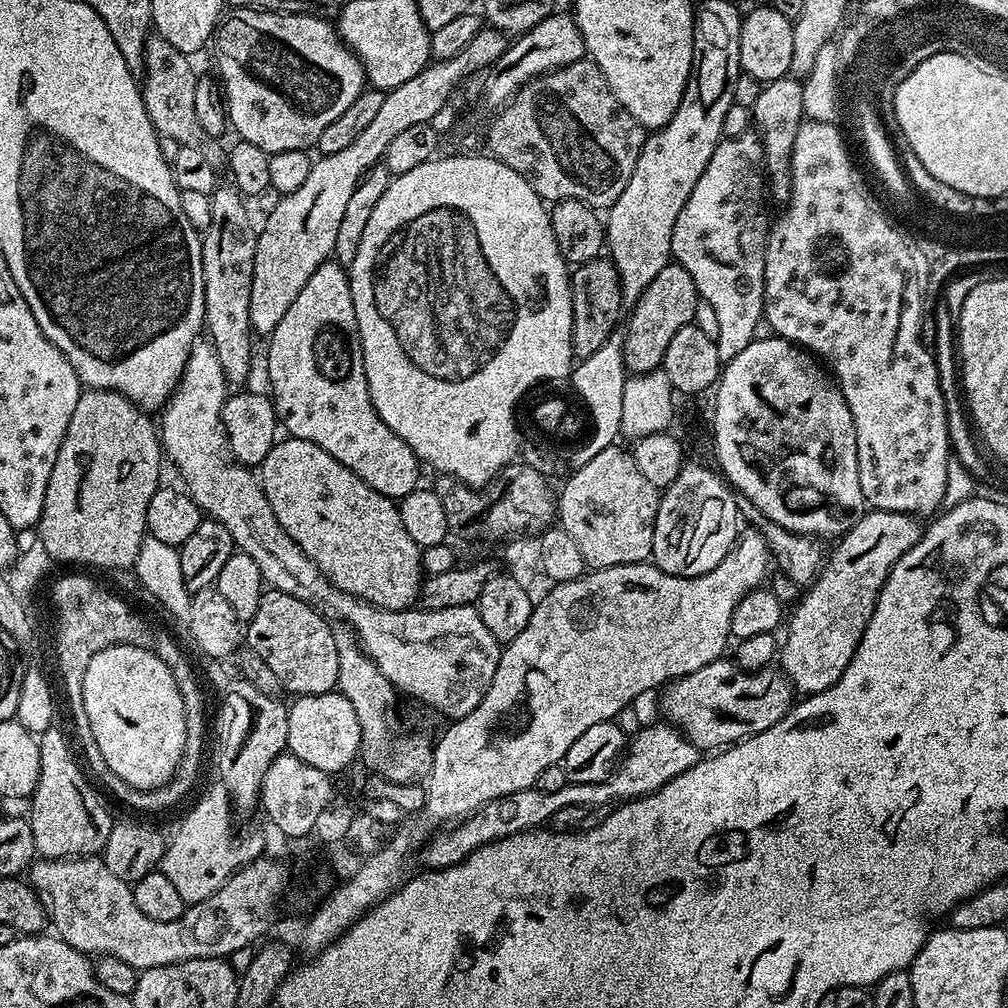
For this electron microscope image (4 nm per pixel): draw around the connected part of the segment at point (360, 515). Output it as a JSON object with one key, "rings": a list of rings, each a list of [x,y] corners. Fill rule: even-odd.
{"rings":[[[284,438],[273,444],[270,454],[266,454],[264,461],[258,465],[258,479],[274,510],[274,518],[278,518],[278,526],[282,526],[282,530],[298,542],[304,556],[310,558],[310,562],[314,562],[314,566],[318,566],[318,570],[322,570],[324,577],[338,590],[382,610],[395,612],[411,608],[419,601],[422,550],[414,538],[406,534],[397,501],[378,494],[378,490],[366,486],[358,474],[330,458],[322,446],[314,446],[314,442],[305,440]]]}

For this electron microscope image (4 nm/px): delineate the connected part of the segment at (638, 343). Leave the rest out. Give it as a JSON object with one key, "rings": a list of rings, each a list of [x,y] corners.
{"rings":[[[675,262],[667,264],[662,271],[642,290],[635,304],[631,305],[626,318],[624,334],[624,367],[629,373],[653,372],[663,365],[666,358],[666,346],[670,346],[674,334],[682,326],[693,323],[696,319],[698,295],[693,278]]]}

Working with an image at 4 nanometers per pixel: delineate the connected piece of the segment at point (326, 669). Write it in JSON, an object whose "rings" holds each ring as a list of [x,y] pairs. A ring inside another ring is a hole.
{"rings":[[[268,590],[261,596],[256,613],[252,615],[251,620],[247,621],[247,647],[268,663],[270,670],[274,670],[281,689],[285,693],[292,692],[293,697],[326,694],[336,688],[338,682],[338,646],[334,646],[333,625],[328,625],[323,618],[325,619],[312,605],[285,592]]]}

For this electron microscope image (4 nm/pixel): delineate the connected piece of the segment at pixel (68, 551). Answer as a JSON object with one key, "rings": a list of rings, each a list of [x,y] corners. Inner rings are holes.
{"rings":[[[88,388],[81,391],[78,406],[74,406],[74,415],[70,418],[70,426],[66,426],[66,434],[62,446],[58,450],[58,458],[54,458],[54,470],[50,470],[50,482],[46,486],[46,498],[42,502],[42,514],[38,525],[38,540],[46,548],[50,559],[64,564],[89,564],[92,568],[128,568],[135,565],[138,550],[142,546],[148,530],[146,522],[146,506],[150,506],[150,498],[154,498],[157,488],[161,487],[160,460],[162,461],[162,445],[157,425],[149,413],[131,404],[120,392],[110,388]]]}

